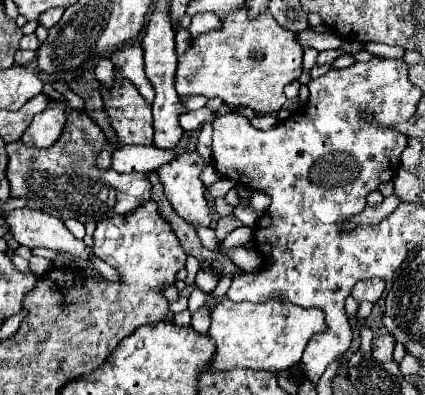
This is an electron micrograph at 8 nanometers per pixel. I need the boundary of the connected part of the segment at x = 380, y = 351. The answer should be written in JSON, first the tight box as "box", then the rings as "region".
{"box":[372,334,394,362],"region":[[[390,334],[386,336],[378,336],[374,340],[374,350],[372,350],[372,358],[378,362],[386,362],[392,360],[392,350],[394,350],[394,338]]]}

